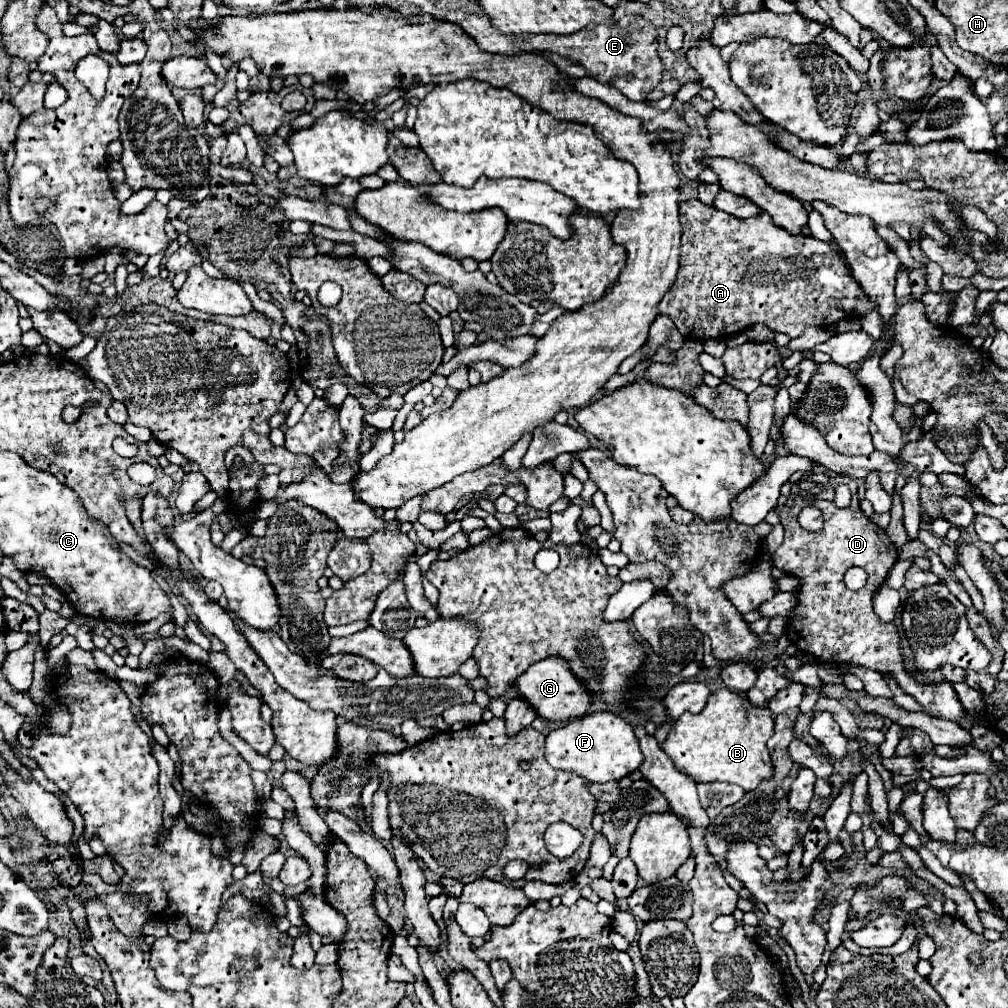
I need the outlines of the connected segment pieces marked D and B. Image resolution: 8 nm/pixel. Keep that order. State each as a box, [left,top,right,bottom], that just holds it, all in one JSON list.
[[771,475,965,721],[663,689,775,791]]

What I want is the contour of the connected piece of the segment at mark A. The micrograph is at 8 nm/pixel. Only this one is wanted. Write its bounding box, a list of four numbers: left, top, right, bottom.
[659,199,873,341]

